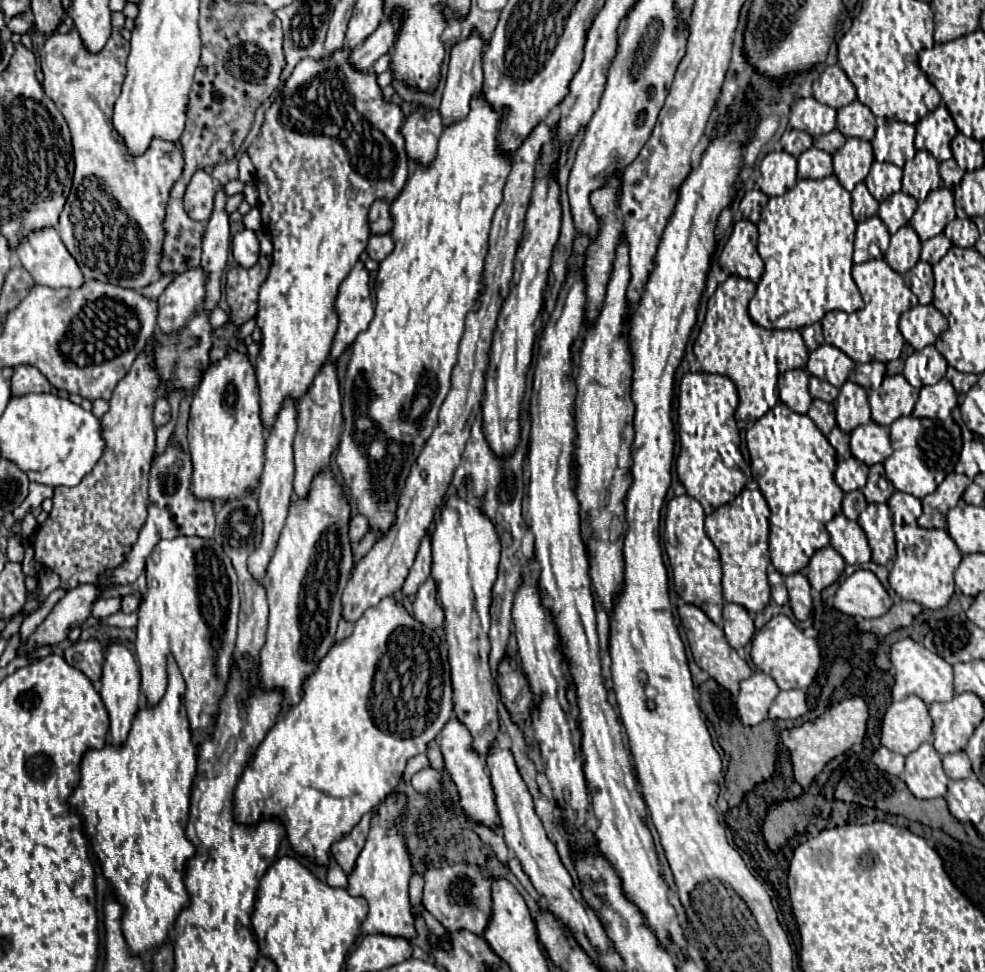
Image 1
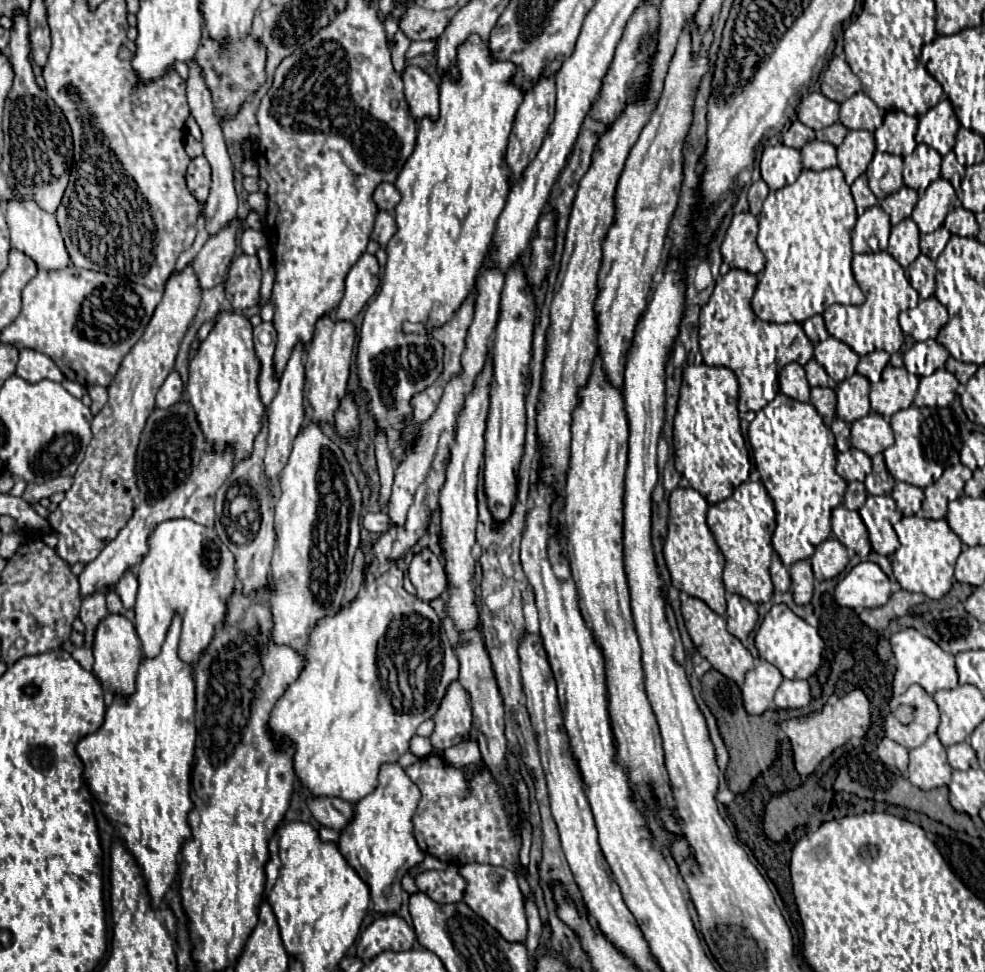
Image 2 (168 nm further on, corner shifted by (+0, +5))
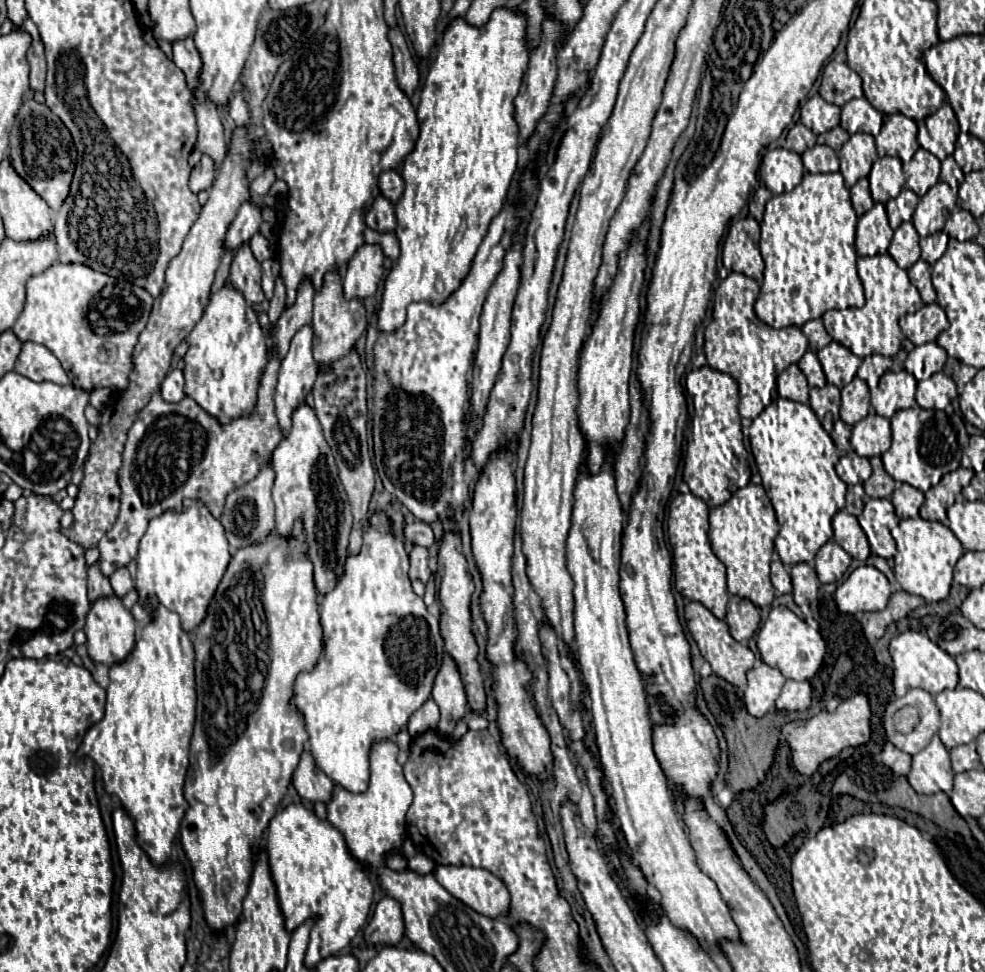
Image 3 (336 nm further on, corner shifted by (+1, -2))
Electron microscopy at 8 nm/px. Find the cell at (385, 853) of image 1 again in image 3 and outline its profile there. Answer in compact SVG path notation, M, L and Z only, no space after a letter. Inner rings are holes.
M393 739L377 741L371 745L369 765L371 779L367 791L351 793L341 785L335 785L325 807L327 819L343 831L353 857L365 863L375 877L377 867L385 865L383 855L391 849L399 849L405 839L405 813L409 809L409 803L413 801L413 791L403 777L401 765L397 763L397 745Z

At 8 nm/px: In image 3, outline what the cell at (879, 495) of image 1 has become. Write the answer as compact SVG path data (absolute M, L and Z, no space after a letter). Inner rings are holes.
M873 457L873 459L871 459L871 465L873 465L873 473L871 473L871 477L863 483L865 493L867 493L869 497L891 497L891 493L893 493L893 489L895 489L895 481L893 481L893 477L883 469L881 457Z

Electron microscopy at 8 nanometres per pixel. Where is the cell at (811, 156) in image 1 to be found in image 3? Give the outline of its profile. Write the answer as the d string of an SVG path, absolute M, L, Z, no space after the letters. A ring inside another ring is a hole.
M815 145L803 155L803 165L809 173L831 173L839 171L839 157L829 145Z

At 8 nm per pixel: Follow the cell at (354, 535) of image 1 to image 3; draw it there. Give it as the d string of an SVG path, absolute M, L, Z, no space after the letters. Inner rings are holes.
M421 521L405 525L405 537L413 545L423 545L423 547L431 547L435 543L435 535L433 535L431 527L427 523L421 523Z

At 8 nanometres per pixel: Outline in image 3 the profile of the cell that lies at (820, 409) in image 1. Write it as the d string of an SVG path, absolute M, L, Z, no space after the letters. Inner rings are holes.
M835 385L813 387L811 389L811 401L809 401L809 405L815 411L815 415L819 417L821 425L827 431L831 431L833 423L839 419L839 405L841 405L839 389Z

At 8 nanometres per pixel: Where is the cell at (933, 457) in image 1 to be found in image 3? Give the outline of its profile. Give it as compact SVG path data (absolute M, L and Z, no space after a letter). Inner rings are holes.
M921 407L901 409L891 417L891 429L893 429L893 443L881 455L881 459L883 459L885 471L895 481L909 483L925 493L929 487L939 483L939 479L945 473L955 471L961 465L963 453L957 443L957 431L953 429L945 411L929 411L927 413Z

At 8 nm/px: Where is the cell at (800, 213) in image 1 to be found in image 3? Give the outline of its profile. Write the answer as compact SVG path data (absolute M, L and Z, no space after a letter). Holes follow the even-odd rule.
M805 173L803 181L793 191L771 197L761 221L759 249L765 261L765 279L755 303L757 317L775 329L781 329L789 325L801 327L811 319L819 319L829 309L863 307L865 295L855 267L855 225L857 215L851 205L849 189L839 173Z

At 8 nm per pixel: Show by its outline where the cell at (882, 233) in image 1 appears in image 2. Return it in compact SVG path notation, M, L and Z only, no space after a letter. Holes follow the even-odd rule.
M880 206L868 208L862 216L858 216L858 222L852 230L852 250L854 254L866 254L870 248L866 246L866 238L876 236L880 240L880 250L886 250L888 236L890 236L890 218L886 212L882 212Z

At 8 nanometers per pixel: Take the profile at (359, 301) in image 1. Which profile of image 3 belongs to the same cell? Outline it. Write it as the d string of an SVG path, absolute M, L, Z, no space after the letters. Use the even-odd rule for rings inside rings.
M363 243L351 261L347 263L347 271L343 277L343 289L345 297L357 297L365 299L377 291L377 285L383 277L383 251L379 245L369 245Z

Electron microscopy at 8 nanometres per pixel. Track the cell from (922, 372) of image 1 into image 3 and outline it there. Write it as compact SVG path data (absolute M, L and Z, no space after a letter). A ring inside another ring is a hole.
M937 343L919 345L908 353L904 368L913 373L917 381L929 379L933 373L939 373L947 361L947 351Z

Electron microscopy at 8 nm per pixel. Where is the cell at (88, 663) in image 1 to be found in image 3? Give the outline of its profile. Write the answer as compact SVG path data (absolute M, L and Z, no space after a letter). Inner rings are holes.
M95 561L89 567L89 599L99 599L101 595L113 595L113 589L109 585L109 579L101 573L99 561Z

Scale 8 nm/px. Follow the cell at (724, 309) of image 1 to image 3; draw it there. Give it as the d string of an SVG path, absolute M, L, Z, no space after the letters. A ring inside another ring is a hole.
M731 271L725 281L715 289L713 295L713 319L705 329L705 355L711 369L729 373L739 385L739 414L747 419L755 419L765 401L773 401L777 376L783 369L799 359L807 351L807 339L801 327L790 326L774 329L761 323L753 311L755 299L759 295L759 285L755 279Z

